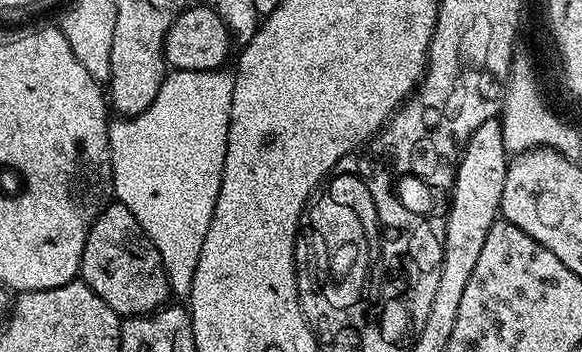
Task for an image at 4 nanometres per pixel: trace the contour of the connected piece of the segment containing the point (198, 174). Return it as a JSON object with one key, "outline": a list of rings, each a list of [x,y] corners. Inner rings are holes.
{"outline":[[[224,68],[212,69],[211,71],[187,71],[186,69],[173,69],[166,72],[165,81],[159,87],[159,95],[143,111],[134,117],[117,119],[109,127],[109,154],[111,155],[111,167],[113,168],[113,195],[114,198],[135,215],[135,223],[151,239],[155,251],[159,251],[159,259],[163,259],[163,267],[167,275],[169,292],[174,298],[188,298],[191,291],[191,283],[195,283],[195,267],[199,267],[199,255],[203,251],[203,239],[207,239],[207,227],[211,227],[211,219],[215,215],[215,203],[219,195],[219,187],[223,179],[223,163],[227,155],[227,131],[231,119],[231,95],[233,94],[233,73]]]}

